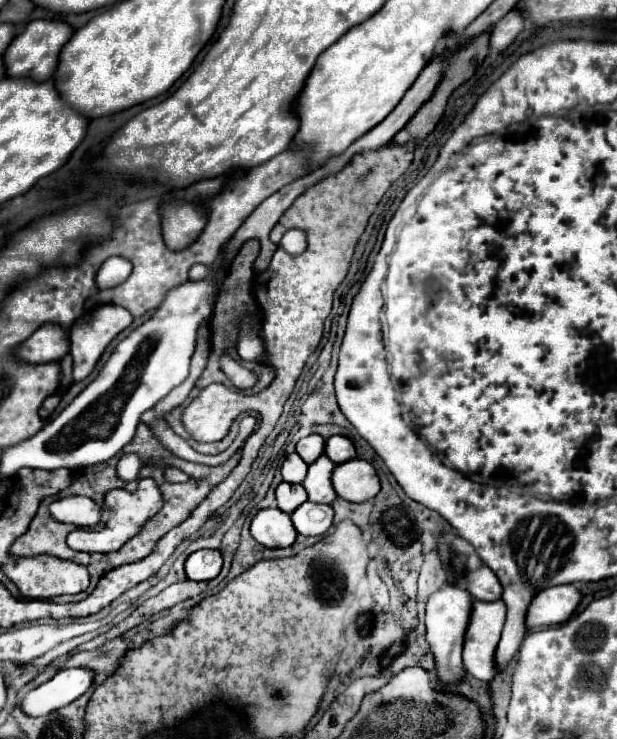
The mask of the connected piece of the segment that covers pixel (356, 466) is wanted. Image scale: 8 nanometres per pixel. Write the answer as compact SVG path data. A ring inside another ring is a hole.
M350 459L342 465L336 465L332 483L334 483L338 497L352 501L352 503L374 499L380 491L378 475L374 467L364 459Z

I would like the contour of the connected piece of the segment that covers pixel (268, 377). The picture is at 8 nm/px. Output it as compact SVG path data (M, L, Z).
M266 363L266 365L258 365L258 385L254 387L254 389L250 389L248 391L248 395L256 395L258 391L264 391L272 381L274 381L274 367L270 365L270 363Z

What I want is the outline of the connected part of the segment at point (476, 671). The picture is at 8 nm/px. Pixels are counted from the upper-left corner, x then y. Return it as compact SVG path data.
M474 601L470 625L464 641L464 669L480 681L492 681L500 669L494 663L494 651L506 623L506 605L502 601Z

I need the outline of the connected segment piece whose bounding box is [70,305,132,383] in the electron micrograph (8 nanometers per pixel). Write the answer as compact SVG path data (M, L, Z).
M102 305L100 309L94 309L90 313L86 313L82 319L78 319L72 329L70 329L70 355L74 359L74 365L72 365L72 379L74 383L82 381L84 377L88 377L94 369L94 365L98 363L100 355L104 353L104 349L108 347L108 343L122 331L126 329L128 325L132 323L132 315L118 307L118 305Z

